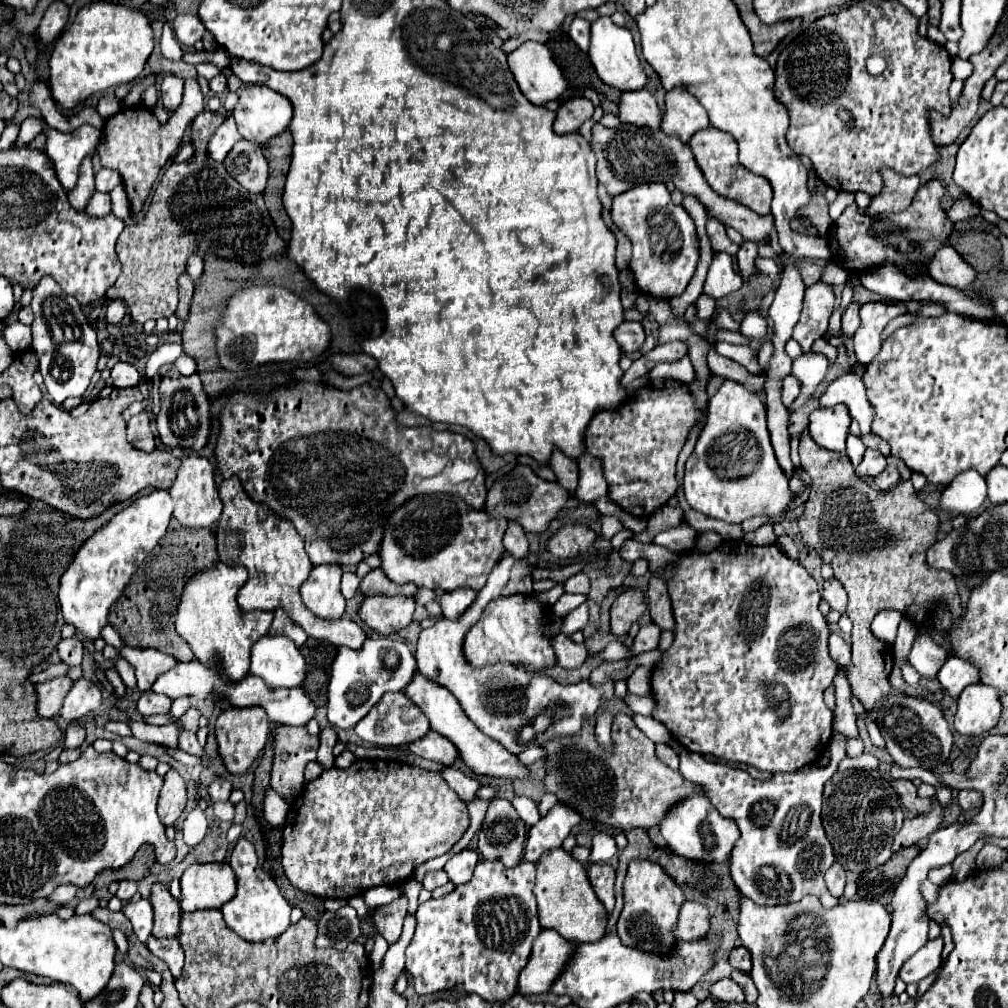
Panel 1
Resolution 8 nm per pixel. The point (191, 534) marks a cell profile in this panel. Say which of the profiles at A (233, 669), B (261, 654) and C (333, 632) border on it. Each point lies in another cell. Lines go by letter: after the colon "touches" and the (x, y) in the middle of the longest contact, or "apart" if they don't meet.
A: touches (176, 611)
B: apart
C: touches (216, 544)

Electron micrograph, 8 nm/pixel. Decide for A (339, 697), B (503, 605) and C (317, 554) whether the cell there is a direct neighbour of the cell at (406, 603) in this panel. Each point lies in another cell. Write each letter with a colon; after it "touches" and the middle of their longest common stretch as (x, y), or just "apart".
A: touches (387, 635)
B: apart
C: apart

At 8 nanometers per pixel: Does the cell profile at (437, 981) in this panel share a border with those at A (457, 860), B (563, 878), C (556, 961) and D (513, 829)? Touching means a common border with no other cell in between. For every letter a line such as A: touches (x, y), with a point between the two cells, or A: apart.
A: touches (472, 874)
B: touches (535, 897)
C: touches (527, 962)
D: touches (502, 862)

